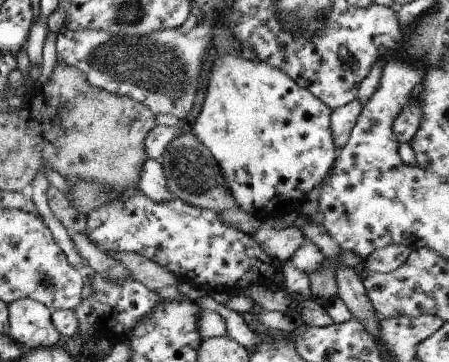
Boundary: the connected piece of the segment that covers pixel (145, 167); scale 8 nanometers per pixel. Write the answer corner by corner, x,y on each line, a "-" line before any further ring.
148,158
141,167
138,192
142,192
155,202
165,202
172,199
170,190
167,188
166,178
161,163

